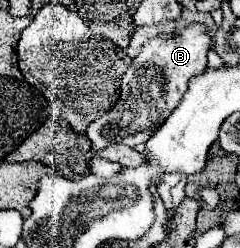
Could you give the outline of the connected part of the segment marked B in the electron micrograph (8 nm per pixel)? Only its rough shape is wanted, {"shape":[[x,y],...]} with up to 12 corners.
{"shape":[[203,23],[147,39],[93,149],[145,143],[207,67]]}

